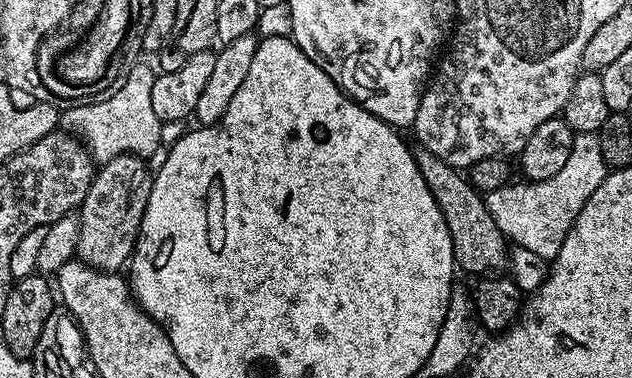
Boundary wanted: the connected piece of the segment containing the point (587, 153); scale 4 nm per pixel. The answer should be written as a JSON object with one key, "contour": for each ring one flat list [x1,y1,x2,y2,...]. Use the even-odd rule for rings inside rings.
{"contour":[[595,132,577,133,572,141,568,161,548,181,531,183,529,181,511,181,505,187,485,192,484,198,488,213,492,213,492,221,515,247,529,249,536,257,547,261,562,252,564,237,570,235,572,225,580,217,580,209,588,205,588,201,602,187,608,178,608,168,604,161,604,153,600,153,600,141]]}

